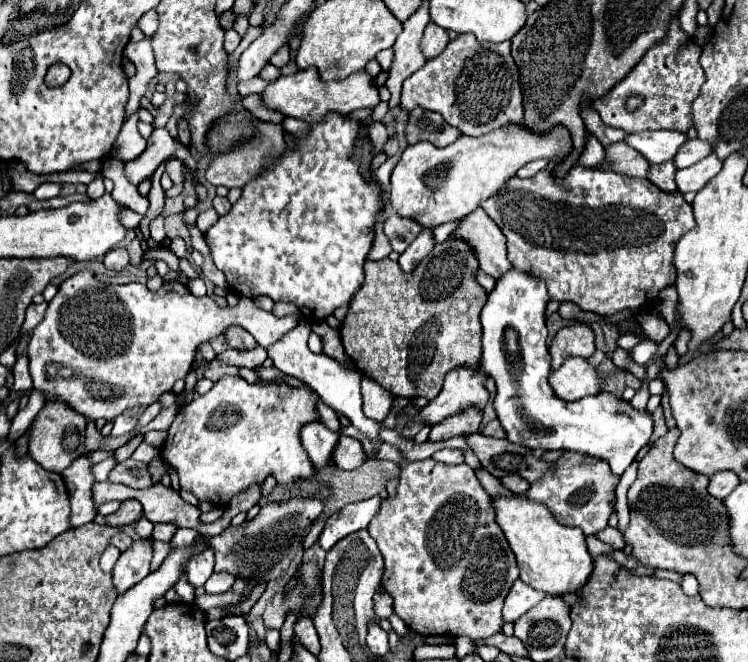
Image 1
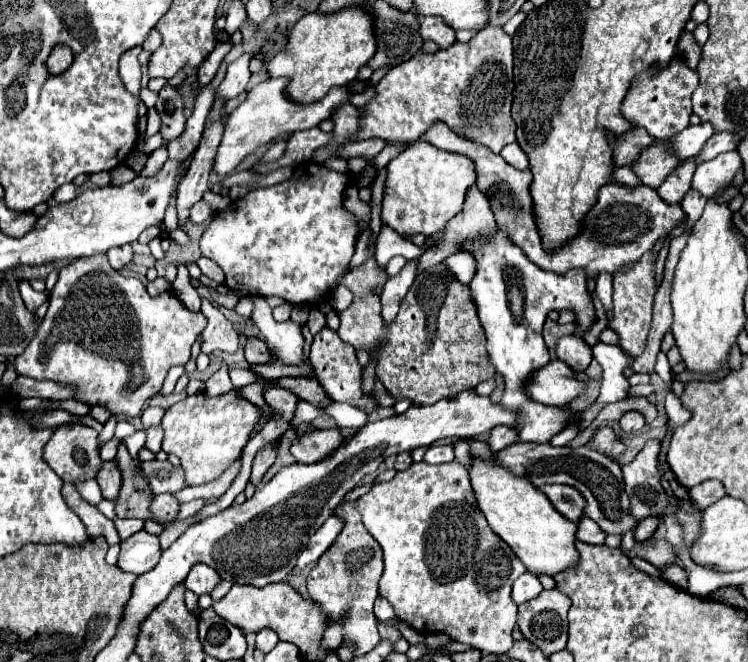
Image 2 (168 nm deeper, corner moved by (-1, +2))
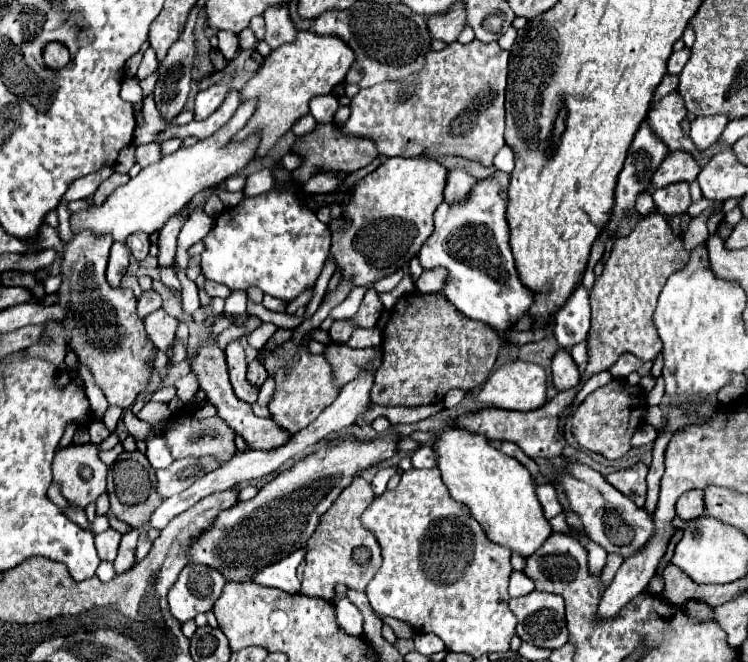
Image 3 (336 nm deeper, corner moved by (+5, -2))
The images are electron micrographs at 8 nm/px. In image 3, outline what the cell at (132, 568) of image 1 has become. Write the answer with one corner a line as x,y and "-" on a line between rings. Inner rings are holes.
132,529
130,533
122,535
118,557
114,561
116,573
126,573
136,565
136,541
138,541
138,529

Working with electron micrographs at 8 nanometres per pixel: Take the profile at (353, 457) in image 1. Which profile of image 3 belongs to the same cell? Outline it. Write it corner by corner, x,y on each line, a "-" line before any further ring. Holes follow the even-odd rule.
222,315
212,333
208,335
208,339
204,341
204,345
200,347
198,355
190,359
190,365
192,365
192,371
198,375
198,381
200,381
200,389
206,391
206,397
210,403
216,405
218,409
218,417
226,419
226,423
232,423
234,431
238,435
242,435
246,439
246,443
250,445
250,449
256,449
256,451
276,451
278,447
286,445
290,439
292,439
292,433
282,429
278,423
274,423
272,419
260,419
254,415
252,411
252,405
250,403
242,403
234,391
232,391
232,385
230,385
230,379
228,379
228,369
226,369
226,355
224,351
216,345
216,335
220,331
224,331
226,327
232,327
234,325
234,317
232,315

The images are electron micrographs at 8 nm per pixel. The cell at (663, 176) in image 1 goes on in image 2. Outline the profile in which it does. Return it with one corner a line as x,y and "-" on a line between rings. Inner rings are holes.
686,159
684,163
680,163
680,167
674,173
670,173
668,179
658,187
658,195
670,205
678,205
692,187
694,169
696,169
694,159

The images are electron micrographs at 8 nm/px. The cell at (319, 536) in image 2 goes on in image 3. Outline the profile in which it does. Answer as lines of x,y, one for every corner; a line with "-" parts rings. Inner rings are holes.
298,549
294,551
294,555
282,559
282,563
274,563
274,567
266,567
266,571
258,571
258,575
252,581
266,587
282,589
286,593
298,593
300,581
296,577
296,569
304,561
304,557
306,557
306,549

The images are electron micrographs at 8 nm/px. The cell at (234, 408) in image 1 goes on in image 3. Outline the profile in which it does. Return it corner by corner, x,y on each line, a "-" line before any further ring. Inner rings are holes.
186,407
182,411
178,411
172,429
168,429
164,433
164,441
172,453
174,459
184,459
184,457
214,457
218,463
228,463
234,455
236,455
236,431
218,415
210,417
210,419
198,419
194,415
192,407
-
200,435
200,437
198,437

